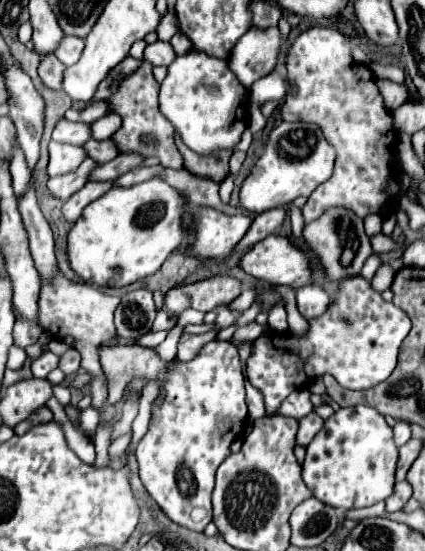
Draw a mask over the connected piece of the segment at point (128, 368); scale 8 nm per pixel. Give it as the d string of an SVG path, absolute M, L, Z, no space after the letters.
M209 342L191 362L175 360L171 372L167 372L169 362L161 362L153 348L115 344L101 346L99 352L109 382L107 404L115 404L133 378L159 378L159 386L165 384L165 402L153 408L149 430L137 444L139 478L167 518L179 526L203 532L213 520L211 492L215 470L229 454L229 444L243 432L247 420L245 375L237 348L229 342Z

